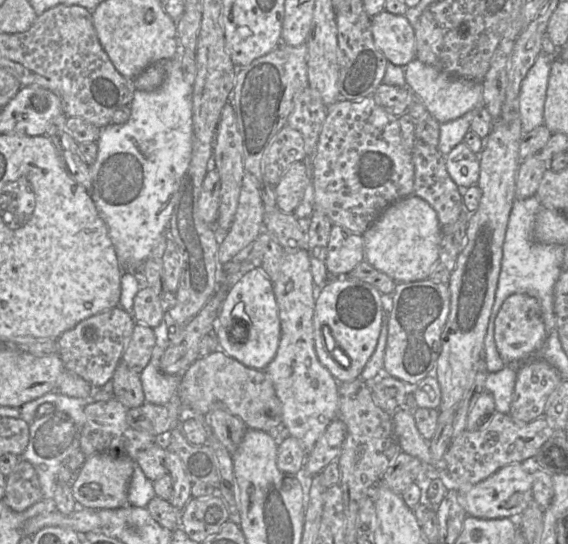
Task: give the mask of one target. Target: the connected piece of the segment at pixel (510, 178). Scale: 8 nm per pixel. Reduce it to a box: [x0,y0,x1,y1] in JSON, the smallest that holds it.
[433,112,522,412]

